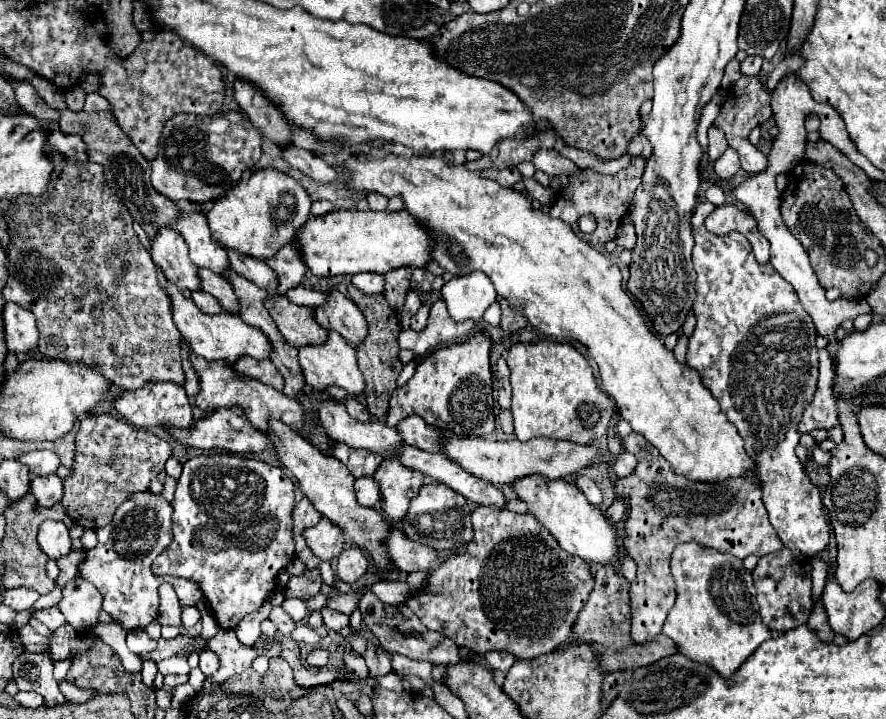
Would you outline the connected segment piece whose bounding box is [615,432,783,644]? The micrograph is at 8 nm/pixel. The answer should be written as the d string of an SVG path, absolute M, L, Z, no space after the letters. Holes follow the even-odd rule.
M631 432L623 440L623 446L637 458L635 472L629 478L617 480L615 492L627 502L623 544L627 554L637 562L637 578L631 584L631 638L633 642L643 644L661 632L661 626L675 604L675 582L671 578L669 560L677 544L697 542L719 552L729 552L737 558L749 554L761 558L779 552L783 544L769 524L761 500L761 488L755 482L745 482L741 478L727 486L689 482L687 478L673 474L669 462L661 458L659 450L649 446L639 434ZM693 506L697 514L689 512Z

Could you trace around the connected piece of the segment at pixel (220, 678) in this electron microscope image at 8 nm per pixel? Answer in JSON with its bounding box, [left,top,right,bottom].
[197,630,257,698]

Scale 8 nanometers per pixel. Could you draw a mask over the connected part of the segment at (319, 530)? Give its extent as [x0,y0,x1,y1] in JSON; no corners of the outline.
[305,518,345,562]

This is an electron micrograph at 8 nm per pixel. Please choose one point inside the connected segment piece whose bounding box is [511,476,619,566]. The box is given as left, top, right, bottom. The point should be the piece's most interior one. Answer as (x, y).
(581, 529)

